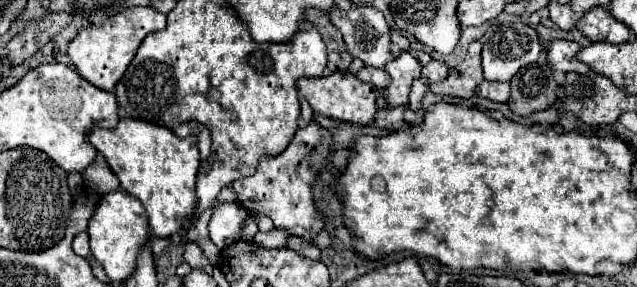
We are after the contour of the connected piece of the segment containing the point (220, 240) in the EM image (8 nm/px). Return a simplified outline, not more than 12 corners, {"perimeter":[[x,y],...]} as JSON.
{"perimeter":[[224,202],[210,218],[210,240],[222,250],[240,238],[248,210]]}

